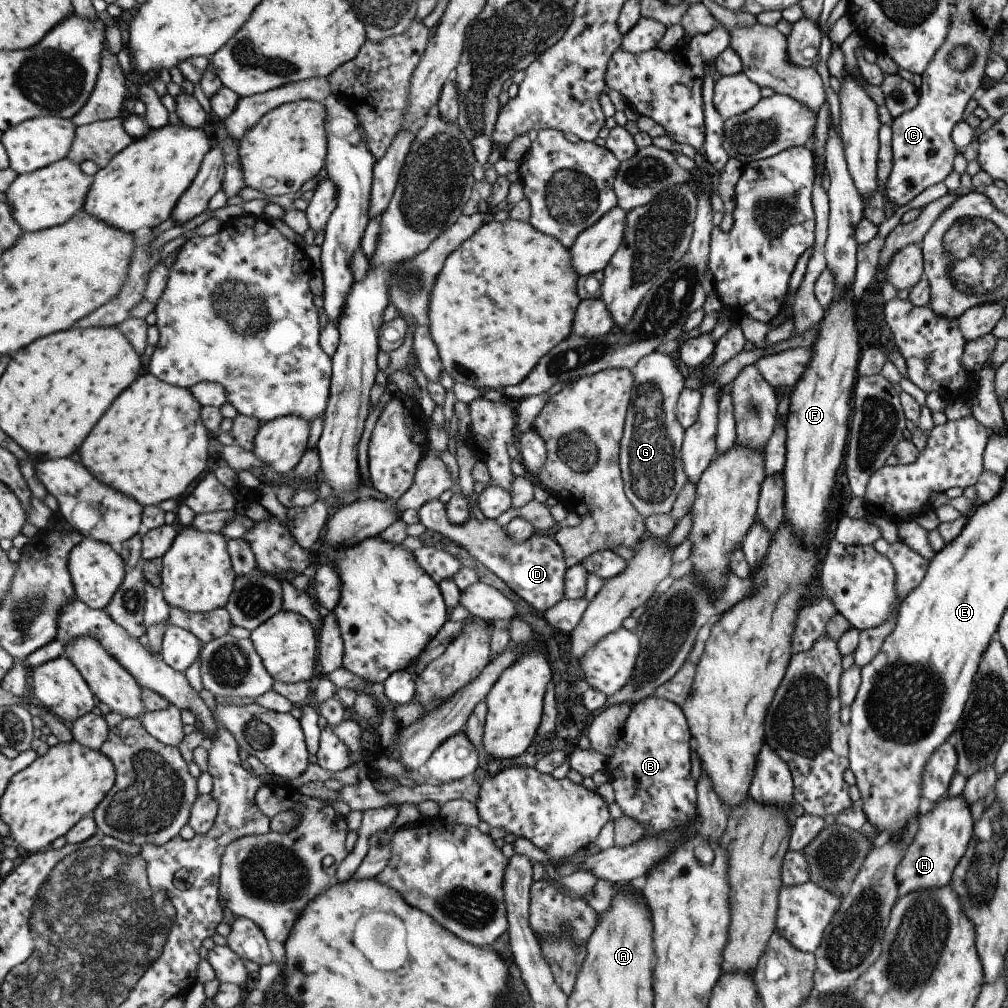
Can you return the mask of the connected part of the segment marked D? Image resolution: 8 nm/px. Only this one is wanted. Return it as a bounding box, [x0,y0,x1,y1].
[418,499,567,612]

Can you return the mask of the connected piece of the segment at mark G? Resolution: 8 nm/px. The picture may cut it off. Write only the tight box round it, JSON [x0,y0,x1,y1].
[618,350,688,516]

